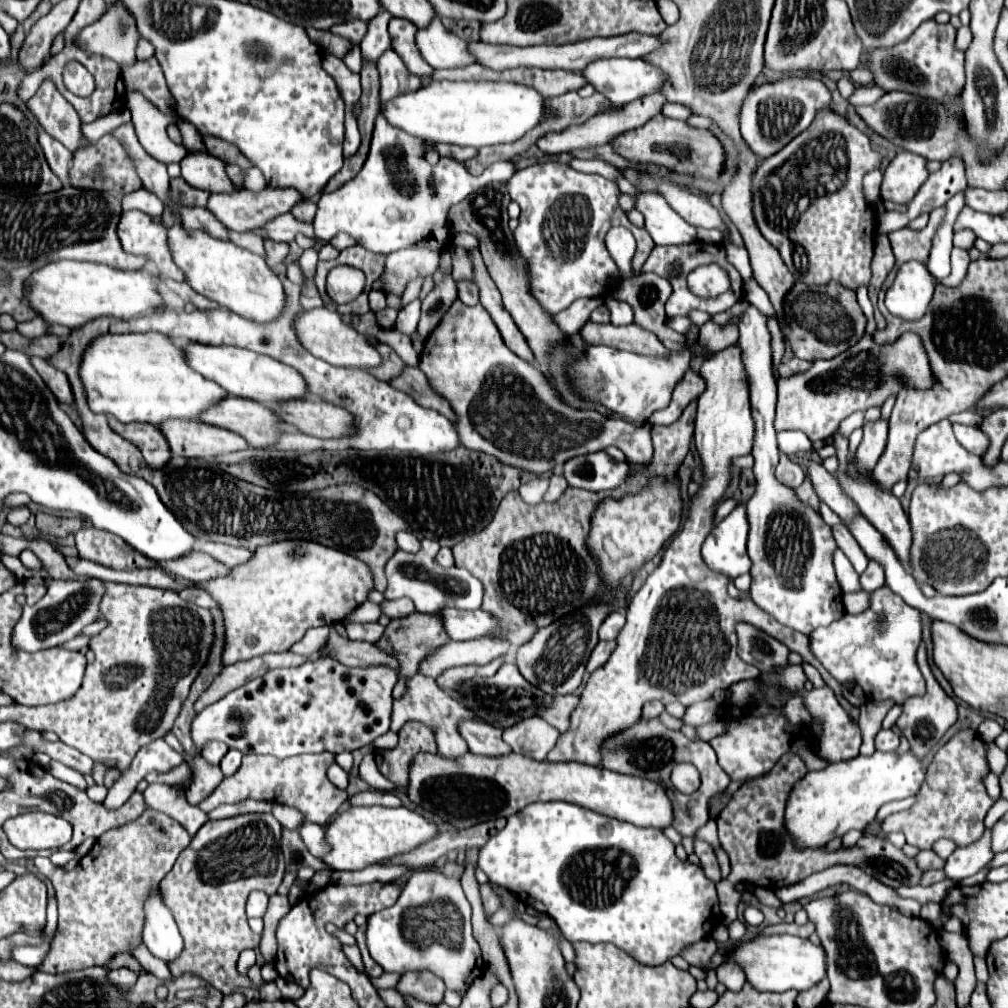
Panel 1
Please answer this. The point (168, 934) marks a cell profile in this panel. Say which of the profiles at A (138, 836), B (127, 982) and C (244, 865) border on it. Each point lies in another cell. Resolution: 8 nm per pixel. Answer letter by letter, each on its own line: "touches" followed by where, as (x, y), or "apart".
A: touches (145, 913)
B: apart
C: touches (176, 925)

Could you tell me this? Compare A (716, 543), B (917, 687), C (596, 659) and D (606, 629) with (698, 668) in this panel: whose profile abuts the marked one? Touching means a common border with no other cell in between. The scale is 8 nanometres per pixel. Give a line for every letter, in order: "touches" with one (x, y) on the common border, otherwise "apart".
A: touches (706, 562)
B: touches (814, 653)
C: touches (607, 659)
D: touches (624, 625)

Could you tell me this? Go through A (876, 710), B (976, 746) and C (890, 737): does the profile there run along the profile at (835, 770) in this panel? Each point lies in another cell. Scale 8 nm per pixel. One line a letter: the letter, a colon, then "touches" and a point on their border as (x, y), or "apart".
A: touches (868, 754)
B: touches (925, 778)
C: touches (887, 751)

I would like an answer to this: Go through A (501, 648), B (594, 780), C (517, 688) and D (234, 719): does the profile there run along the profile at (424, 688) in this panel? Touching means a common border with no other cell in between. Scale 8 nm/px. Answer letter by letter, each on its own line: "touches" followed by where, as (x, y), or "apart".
A: touches (426, 675)
B: touches (450, 758)
C: touches (465, 705)
D: touches (390, 714)

